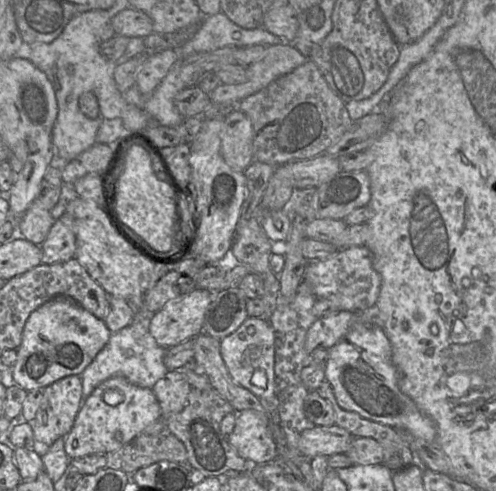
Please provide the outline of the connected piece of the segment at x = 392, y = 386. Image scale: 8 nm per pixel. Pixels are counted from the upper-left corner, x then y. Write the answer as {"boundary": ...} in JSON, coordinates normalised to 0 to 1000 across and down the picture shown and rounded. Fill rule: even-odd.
{"boundary":[[[716,658],[694,688],[663,711],[655,772],[669,784],[690,833],[798,876],[817,876],[859,900],[879,902],[875,857],[806,794],[802,760],[790,735],[790,703],[766,660]]]}

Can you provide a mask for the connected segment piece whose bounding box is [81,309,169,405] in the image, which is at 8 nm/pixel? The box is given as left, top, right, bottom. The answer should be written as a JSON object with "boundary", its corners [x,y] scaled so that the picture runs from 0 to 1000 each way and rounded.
{"boundary":[[[292,629],[274,631],[264,662],[224,680],[218,699],[163,762],[165,825],[183,800],[220,770],[248,768],[270,784],[306,792],[341,756],[331,741],[337,711],[319,703],[300,674],[306,642]]]}

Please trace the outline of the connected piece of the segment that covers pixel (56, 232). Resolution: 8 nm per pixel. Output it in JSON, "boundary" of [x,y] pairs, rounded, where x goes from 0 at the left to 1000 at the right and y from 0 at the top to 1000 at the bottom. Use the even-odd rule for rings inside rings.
{"boundary":[[[131,432],[111,448],[83,507],[89,538],[125,536],[153,523],[155,487],[141,436]]]}

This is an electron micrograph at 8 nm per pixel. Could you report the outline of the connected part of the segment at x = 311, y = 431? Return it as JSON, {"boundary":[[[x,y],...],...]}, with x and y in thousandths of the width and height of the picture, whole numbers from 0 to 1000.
{"boundary":[[[673,864],[669,868],[631,868],[609,880],[601,916],[623,935],[635,929],[669,929],[704,914],[712,890],[700,876]]]}

